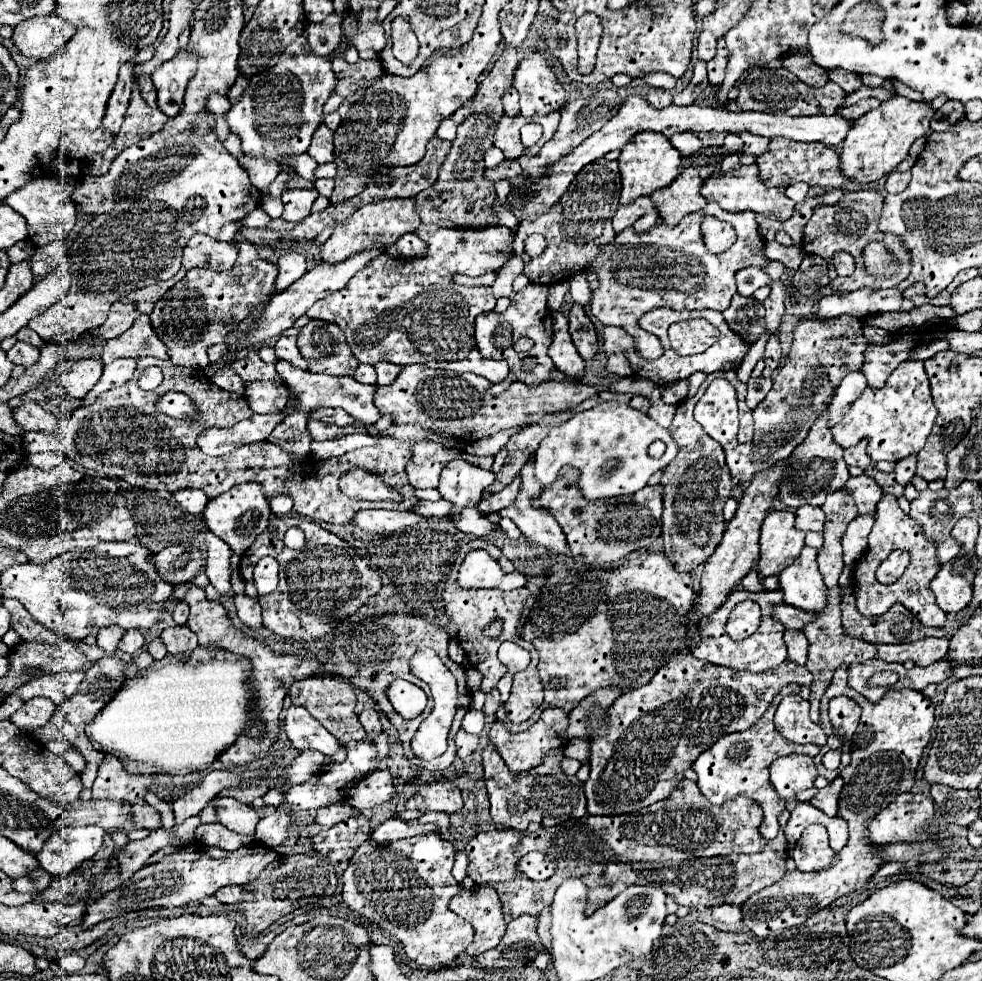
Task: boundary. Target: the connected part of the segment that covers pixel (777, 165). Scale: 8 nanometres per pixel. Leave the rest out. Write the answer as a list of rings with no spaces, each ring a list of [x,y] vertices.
[[[772,138],[770,140],[770,150],[762,154],[758,160],[758,170],[762,182],[766,186],[790,186],[796,182],[806,182],[808,186],[832,186],[838,188],[848,182],[848,178],[840,172],[840,160],[834,148],[822,146],[818,142],[806,144],[806,142],[794,142],[790,138]]]

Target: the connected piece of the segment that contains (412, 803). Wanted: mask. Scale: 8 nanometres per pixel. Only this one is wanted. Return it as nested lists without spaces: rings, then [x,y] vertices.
[[[432,782],[426,784],[422,790],[418,790],[406,804],[410,810],[422,810],[422,812],[456,812],[462,808],[462,796],[460,790],[451,782]]]

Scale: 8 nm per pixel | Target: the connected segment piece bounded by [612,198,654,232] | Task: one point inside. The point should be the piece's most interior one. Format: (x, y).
(626, 216)

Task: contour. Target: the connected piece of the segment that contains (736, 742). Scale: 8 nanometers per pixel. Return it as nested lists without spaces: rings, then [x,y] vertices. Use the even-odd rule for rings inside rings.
[[[790,684],[784,690],[780,690],[780,694],[774,696],[772,704],[768,706],[766,714],[756,722],[756,726],[752,726],[746,732],[726,734],[714,746],[710,746],[706,752],[702,752],[696,758],[694,766],[692,766],[692,770],[698,774],[700,792],[712,804],[724,804],[726,800],[732,800],[736,796],[746,796],[746,798],[756,800],[762,806],[762,810],[764,810],[764,820],[760,825],[759,831],[766,839],[773,839],[780,832],[778,814],[784,810],[784,804],[786,804],[786,800],[778,798],[774,786],[770,784],[770,778],[768,778],[770,764],[776,758],[780,758],[784,754],[792,754],[792,752],[802,752],[802,754],[810,754],[810,756],[816,756],[820,752],[820,746],[790,742],[790,740],[782,738],[782,734],[778,734],[778,730],[774,728],[774,712],[776,712],[778,704],[782,702],[782,698],[786,694],[796,694],[796,692],[800,692],[798,684]]]

